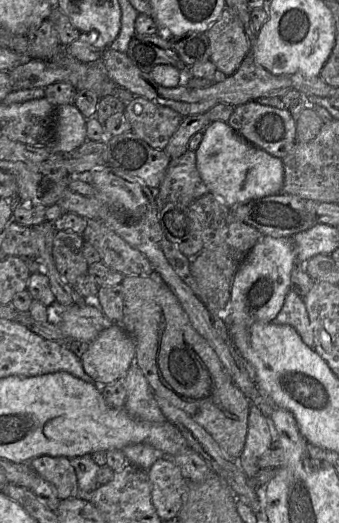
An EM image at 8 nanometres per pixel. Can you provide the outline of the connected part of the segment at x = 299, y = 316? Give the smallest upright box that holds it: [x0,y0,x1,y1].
[271,290,314,349]

